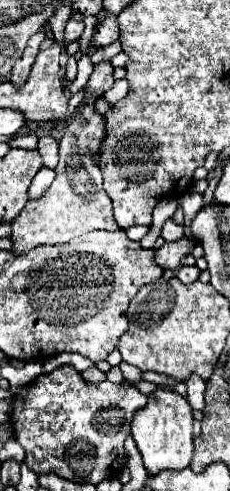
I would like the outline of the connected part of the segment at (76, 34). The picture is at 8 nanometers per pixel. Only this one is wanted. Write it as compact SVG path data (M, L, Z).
M69 20L67 22L67 28L65 28L65 44L73 42L73 40L79 40L83 34L83 22L77 22L77 20Z

